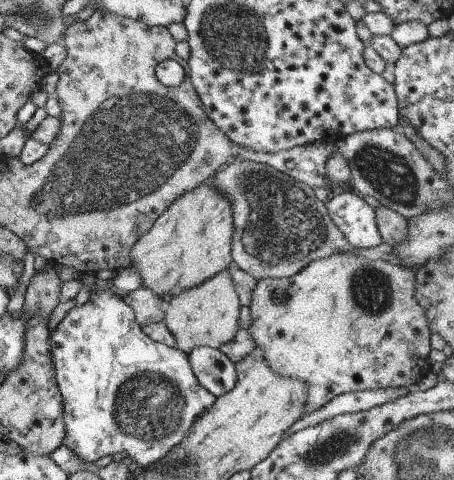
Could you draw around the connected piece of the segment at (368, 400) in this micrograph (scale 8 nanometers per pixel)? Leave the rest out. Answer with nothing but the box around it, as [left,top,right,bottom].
[284,387,410,435]

